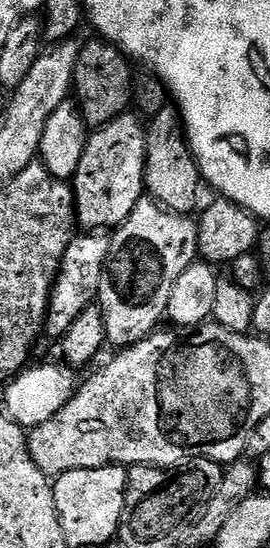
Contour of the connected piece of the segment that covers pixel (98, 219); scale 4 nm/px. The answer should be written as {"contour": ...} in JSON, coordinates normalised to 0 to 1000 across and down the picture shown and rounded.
{"contour":[[[470,204],[415,219],[393,230],[367,230],[322,250],[296,307],[267,327],[274,350],[274,389],[281,405],[304,416],[433,416],[504,380],[541,345],[541,234],[493,206]]]}

